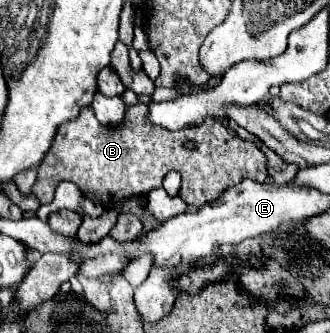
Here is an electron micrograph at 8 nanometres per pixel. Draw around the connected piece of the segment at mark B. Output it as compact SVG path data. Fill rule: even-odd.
M136 102L126 108L126 124L102 126L94 116L92 106L84 106L76 120L64 122L40 164L32 192L38 196L40 204L48 204L54 198L56 186L70 180L96 204L104 200L112 204L144 194L148 188L160 188L170 170L176 170L182 176L180 198L192 208L200 208L208 204L208 200L216 200L224 188L230 188L240 180L272 180L266 172L266 156L258 150L258 146L250 140L238 138L218 120L204 118L198 126L170 132L150 124L148 106ZM186 140L194 140L196 148L186 150Z

